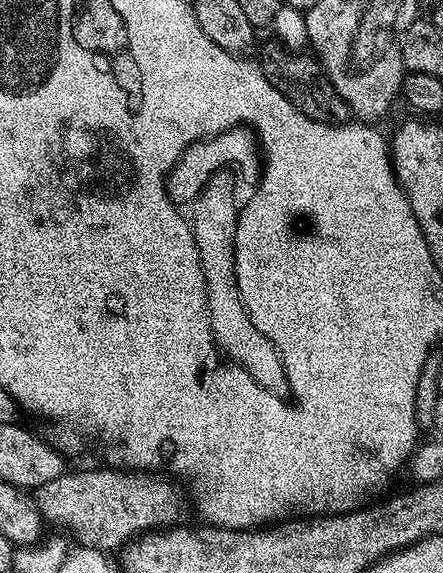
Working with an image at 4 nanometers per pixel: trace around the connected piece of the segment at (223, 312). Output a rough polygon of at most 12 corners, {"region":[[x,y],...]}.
{"region":[[224,175],[192,232],[215,346],[261,391],[287,396],[280,354],[236,285],[236,222]]}

